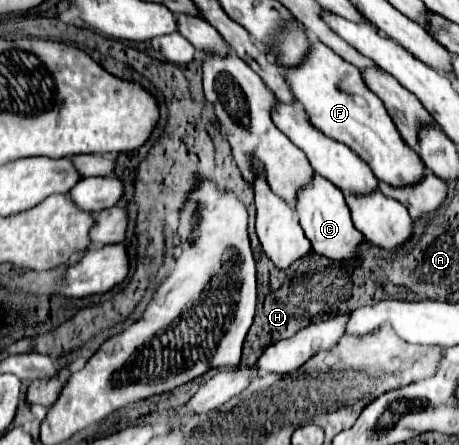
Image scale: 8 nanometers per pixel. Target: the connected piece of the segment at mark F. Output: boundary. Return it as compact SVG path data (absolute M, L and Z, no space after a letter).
M318 39L310 41L308 53L298 65L278 67L284 73L294 101L306 109L310 121L314 121L314 125L318 125L318 129L322 129L328 137L334 137L354 149L358 157L368 161L372 173L378 179L390 185L406 185L422 179L424 165L418 153L412 151L402 137L398 137L398 131L394 129L394 123L390 121L382 101L378 101L378 97L374 97L374 93L362 85L358 67L344 61Z

